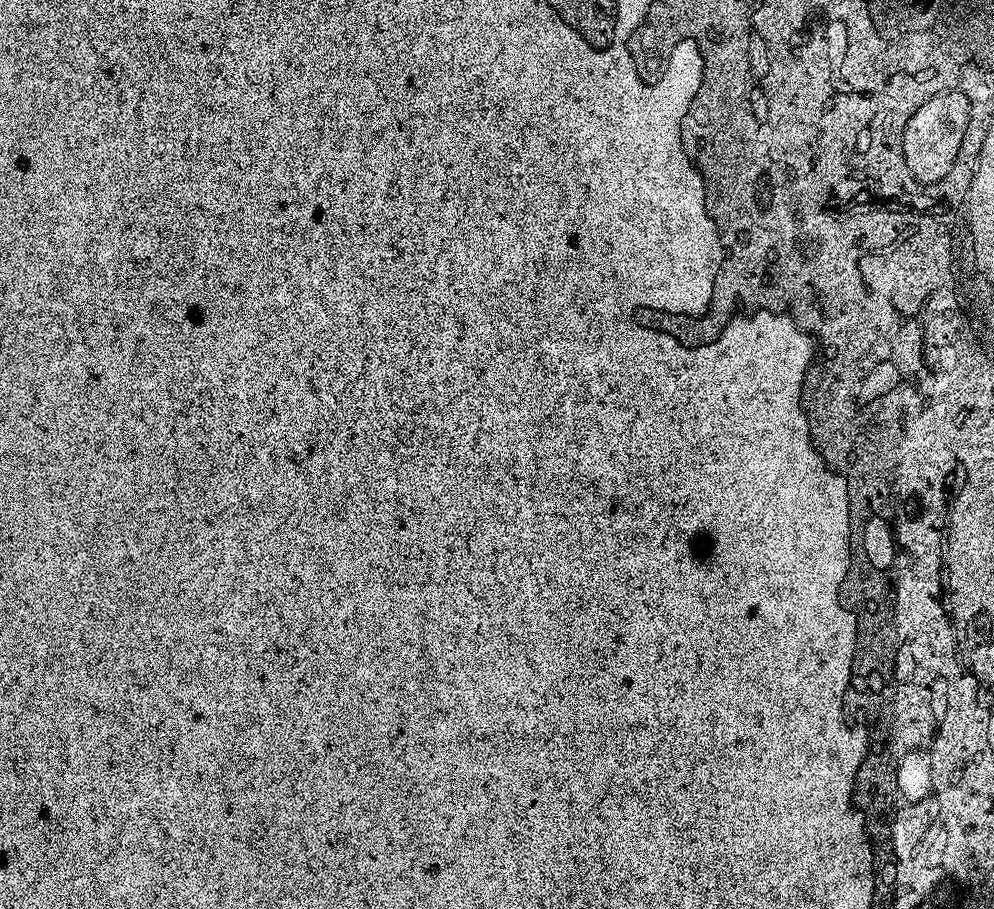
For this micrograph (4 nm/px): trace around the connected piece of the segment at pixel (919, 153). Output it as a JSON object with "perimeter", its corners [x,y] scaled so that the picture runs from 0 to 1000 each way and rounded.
{"perimeter":[[[965,99],[955,100],[954,103],[954,110],[939,108],[928,112],[928,117],[924,117],[924,121],[915,130],[915,134],[911,134],[907,169],[912,176],[915,191],[920,191],[926,205],[942,205],[947,201],[951,188],[960,183],[964,165],[968,165],[968,156],[972,152],[976,130],[972,103]]]}

